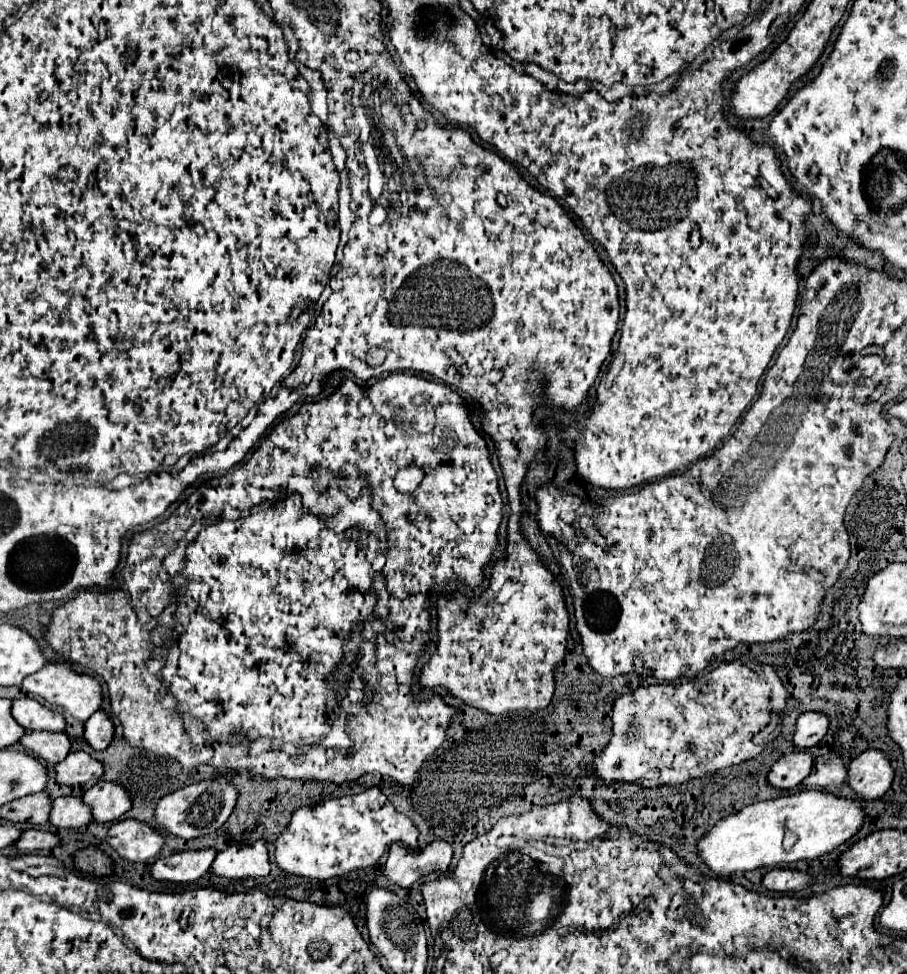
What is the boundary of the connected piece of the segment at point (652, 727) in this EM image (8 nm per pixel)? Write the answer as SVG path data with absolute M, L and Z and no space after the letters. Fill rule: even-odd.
M741 658L723 662L713 672L689 682L645 686L615 700L611 710L613 736L607 748L593 760L593 766L597 774L605 778L621 776L633 778L643 786L677 786L689 778L713 774L757 756L751 738L765 727L772 713L780 712L783 706L785 688L774 668L762 665L762 673L757 675ZM617 750L621 752L619 774L615 764ZM625 770L635 772L627 776Z

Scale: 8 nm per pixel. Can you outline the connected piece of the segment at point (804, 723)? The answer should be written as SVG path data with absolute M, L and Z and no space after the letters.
M805 712L797 718L797 728L793 734L793 746L797 750L813 748L827 734L829 720L821 712Z

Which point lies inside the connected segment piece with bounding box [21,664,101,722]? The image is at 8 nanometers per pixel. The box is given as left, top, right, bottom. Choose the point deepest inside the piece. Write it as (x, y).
(80, 694)

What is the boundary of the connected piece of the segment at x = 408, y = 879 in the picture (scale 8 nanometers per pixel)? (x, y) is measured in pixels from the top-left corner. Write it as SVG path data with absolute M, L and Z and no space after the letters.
M435 840L421 852L397 848L397 844L393 844L389 848L385 876L401 888L411 888L411 884L425 874L445 874L451 864L451 856L453 848L445 840Z

